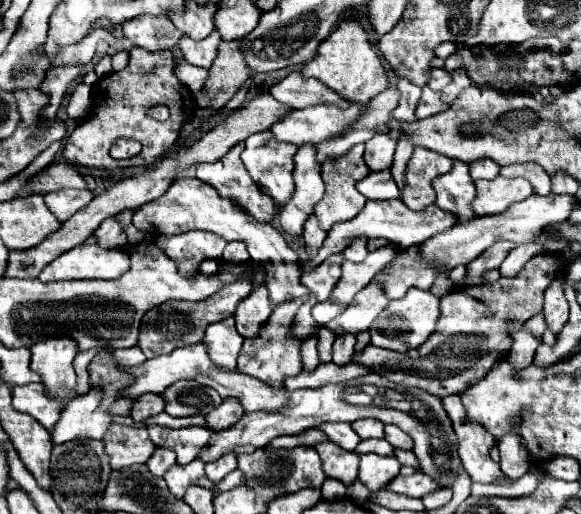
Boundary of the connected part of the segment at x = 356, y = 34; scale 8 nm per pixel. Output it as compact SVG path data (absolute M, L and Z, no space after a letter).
M344 19L328 35L328 39L318 47L316 59L302 67L302 75L322 81L340 97L356 103L368 103L370 99L374 99L374 95L382 93L390 85L382 57L378 55L378 51L368 39L368 33L356 19Z

